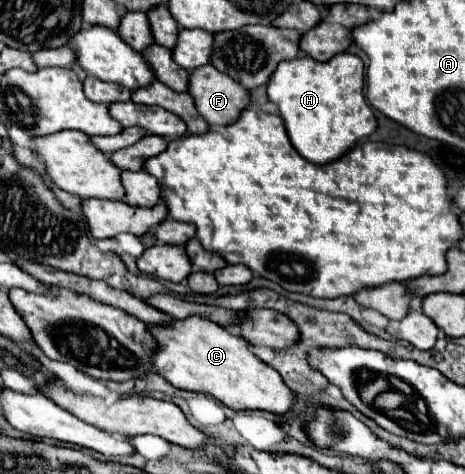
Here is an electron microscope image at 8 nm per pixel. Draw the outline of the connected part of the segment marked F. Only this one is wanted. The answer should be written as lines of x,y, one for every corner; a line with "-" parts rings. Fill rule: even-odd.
202,65
188,75
188,93
194,99
198,113
212,125
224,127
234,123
242,109
248,107
248,91
216,71
212,65

